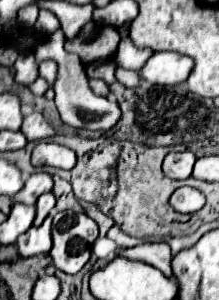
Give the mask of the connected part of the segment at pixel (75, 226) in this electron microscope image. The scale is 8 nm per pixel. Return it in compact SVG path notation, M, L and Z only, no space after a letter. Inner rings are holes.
M56 212L52 218L54 246L50 250L54 266L66 274L76 274L88 262L96 238L98 224L84 212Z

